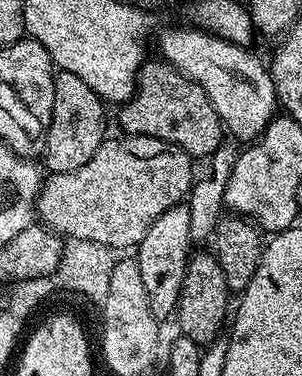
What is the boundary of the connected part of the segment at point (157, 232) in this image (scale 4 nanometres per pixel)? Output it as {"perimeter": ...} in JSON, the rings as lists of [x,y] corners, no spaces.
{"perimeter":[[[186,205],[169,208],[145,232],[137,247],[137,261],[141,268],[141,284],[145,284],[145,296],[153,316],[160,320],[170,319],[179,304],[183,277],[187,274],[187,259],[192,253],[193,243],[189,236],[189,212]]]}

